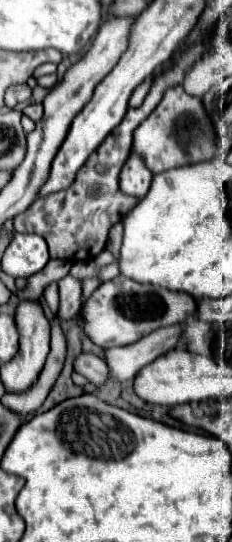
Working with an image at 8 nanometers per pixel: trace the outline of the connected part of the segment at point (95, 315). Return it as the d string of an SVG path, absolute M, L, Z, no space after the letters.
M114 278L102 282L80 310L84 318L84 334L100 348L126 346L146 334L162 328L180 324L196 314L196 300L182 292L172 292L154 284L138 284L130 278Z

